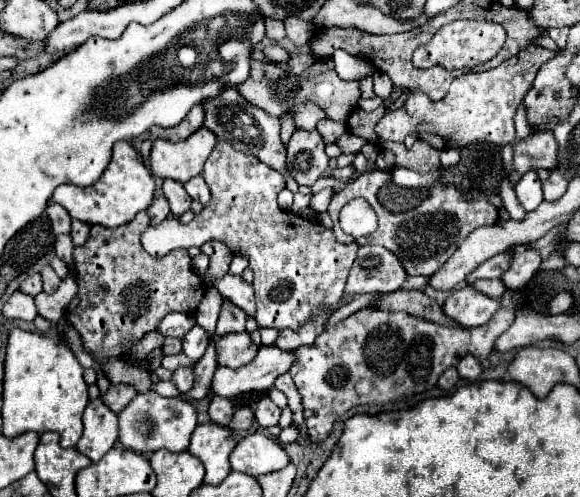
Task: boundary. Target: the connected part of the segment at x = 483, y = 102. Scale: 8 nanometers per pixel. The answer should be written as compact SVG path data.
M528 46L518 56L504 60L492 70L468 72L454 80L450 92L440 102L430 102L428 96L412 92L400 110L386 112L376 124L376 134L382 140L404 142L410 132L418 132L434 148L462 148L476 140L486 140L492 144L508 144L514 140L514 112L520 100L526 96L532 80L542 64L552 60L556 52L542 46Z

